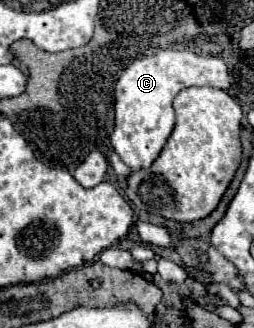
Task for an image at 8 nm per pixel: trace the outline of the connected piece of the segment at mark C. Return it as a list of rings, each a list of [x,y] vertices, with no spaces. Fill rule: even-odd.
[[[161,49],[151,57],[133,61],[115,85],[115,129],[111,135],[113,151],[123,159],[131,171],[147,169],[159,157],[167,143],[173,125],[173,97],[191,85],[209,85],[217,89],[231,87],[231,75],[221,57],[199,57],[191,51]]]

